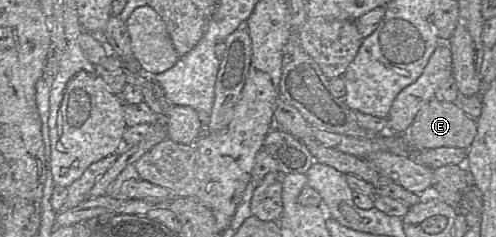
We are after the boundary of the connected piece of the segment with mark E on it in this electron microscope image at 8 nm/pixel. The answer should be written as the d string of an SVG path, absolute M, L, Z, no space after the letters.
M432 98L417 114L405 138L416 150L439 147L469 149L477 133L476 121L467 116L458 103L440 102Z

